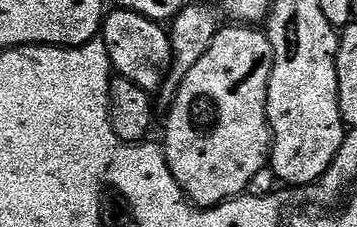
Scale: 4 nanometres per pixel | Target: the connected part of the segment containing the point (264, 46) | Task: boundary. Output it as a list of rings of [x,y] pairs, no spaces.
[[[226,26],[219,27],[216,38],[212,38],[212,42],[208,46],[208,54],[204,54],[204,58],[200,58],[200,62],[196,62],[196,66],[192,66],[192,70],[188,70],[184,82],[178,88],[178,93],[173,104],[169,105],[167,112],[170,113],[166,116],[166,144],[164,143],[166,161],[176,178],[176,182],[182,187],[182,193],[185,194],[191,205],[199,208],[217,208],[224,201],[233,200],[234,197],[243,195],[249,189],[246,187],[262,171],[264,173],[267,171],[270,162],[270,123],[268,122],[268,114],[266,113],[266,103],[268,102],[270,75],[272,74],[272,66],[274,65],[274,51],[270,45],[269,35],[263,29],[261,32],[261,27],[230,27],[234,28],[226,28]]]

